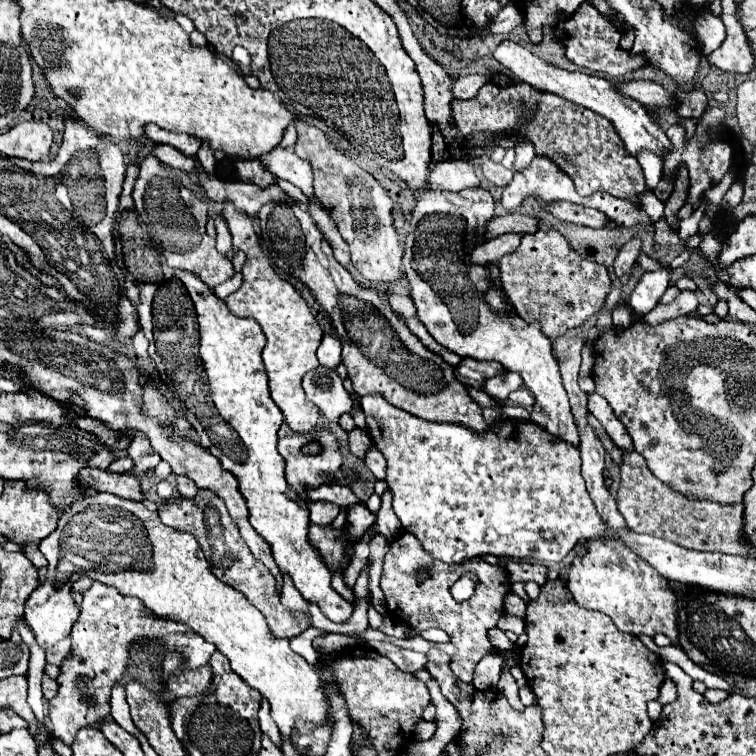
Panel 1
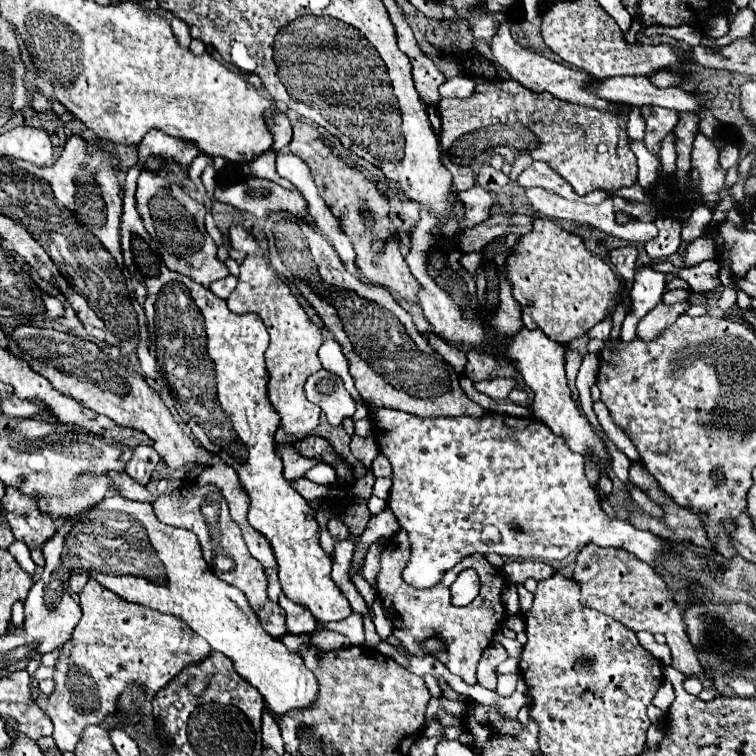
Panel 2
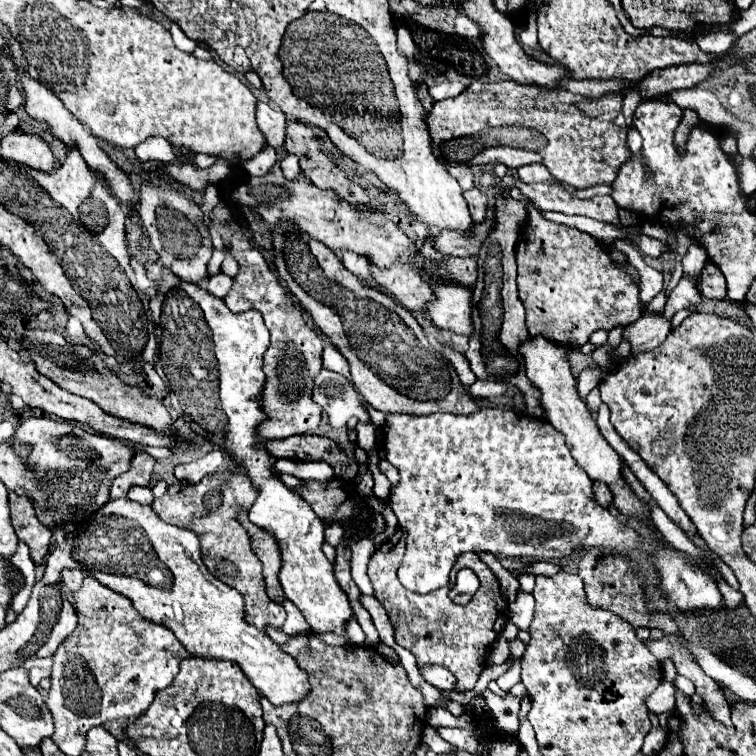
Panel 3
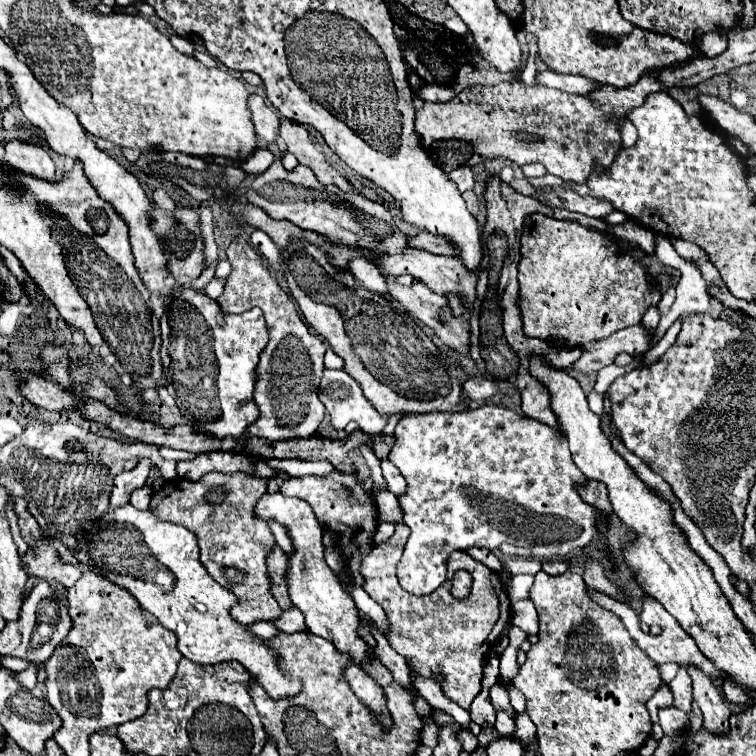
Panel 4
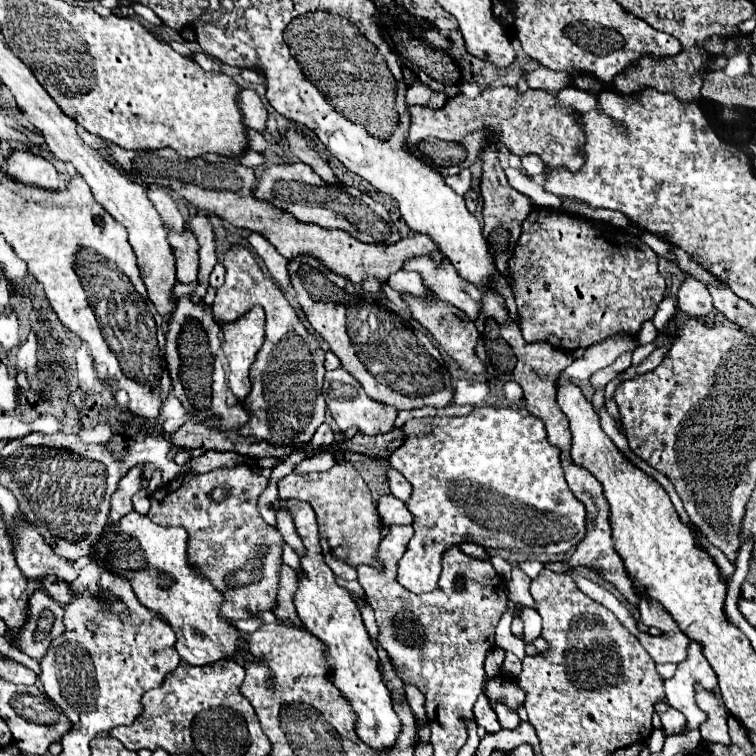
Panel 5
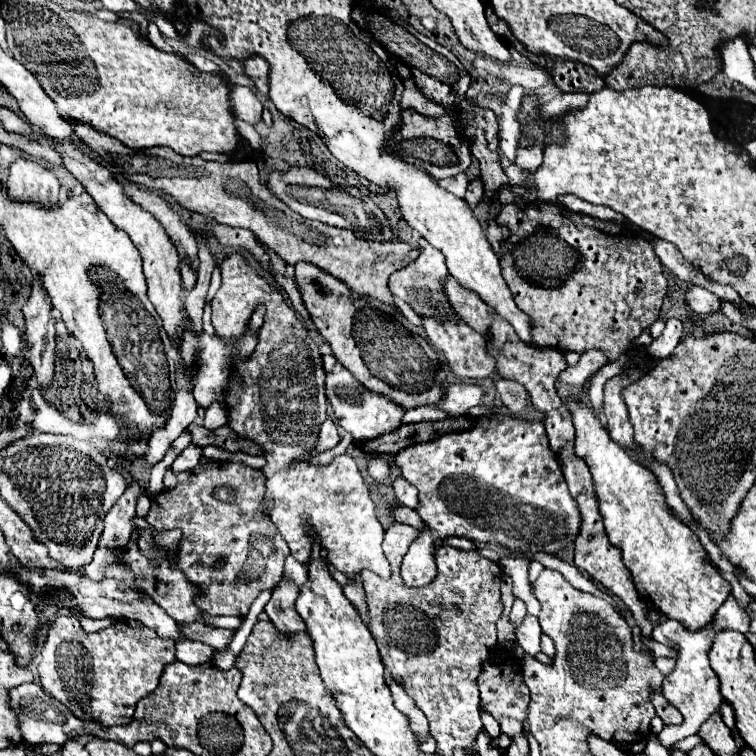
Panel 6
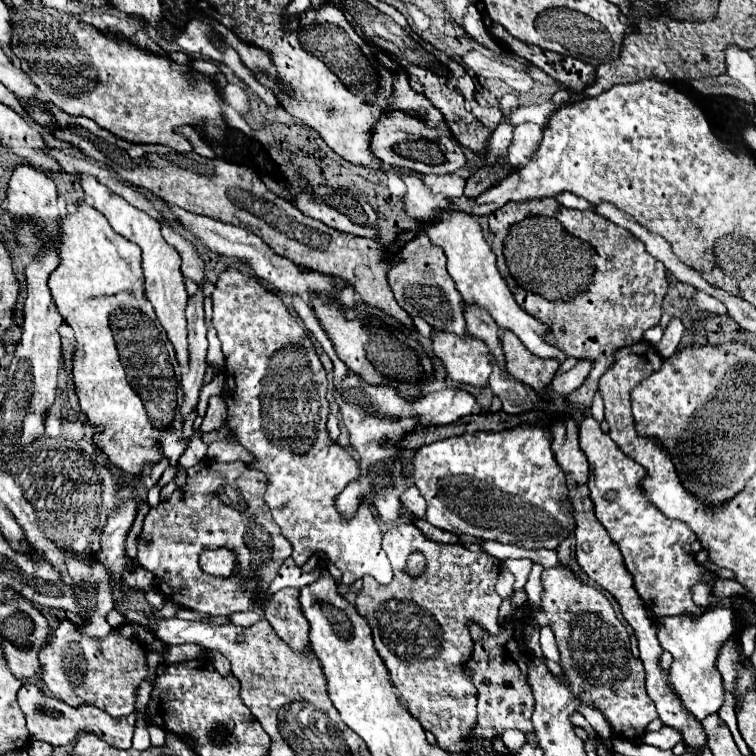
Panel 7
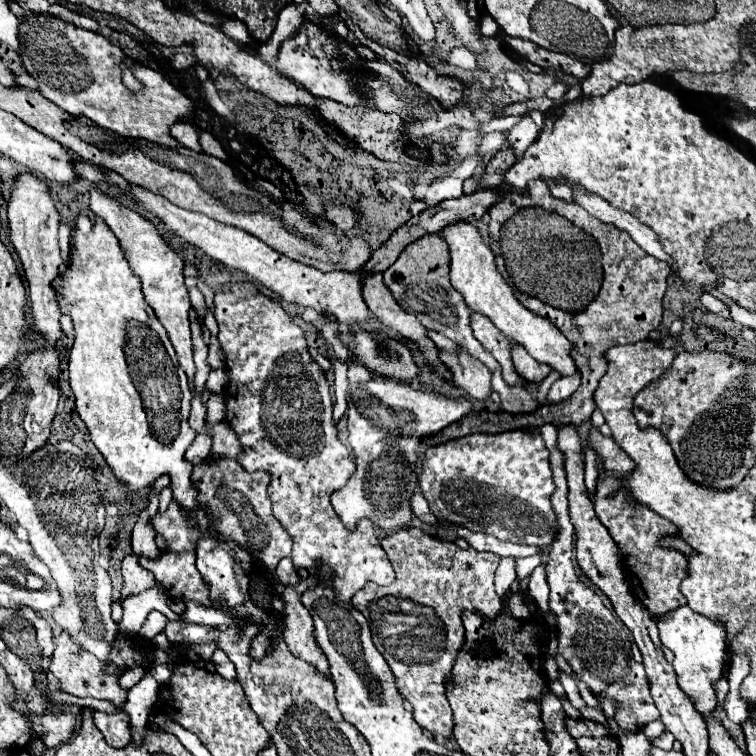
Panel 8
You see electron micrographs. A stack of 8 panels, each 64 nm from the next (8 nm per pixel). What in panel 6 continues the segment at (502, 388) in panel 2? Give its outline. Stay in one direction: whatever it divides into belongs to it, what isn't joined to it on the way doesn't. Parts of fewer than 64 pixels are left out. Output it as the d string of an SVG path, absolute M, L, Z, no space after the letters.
M458 382L458 384L450 384L446 396L442 398L442 402L438 404L438 408L446 410L452 418L466 414L468 408L478 406L482 400L482 386L478 384L470 384L470 382Z

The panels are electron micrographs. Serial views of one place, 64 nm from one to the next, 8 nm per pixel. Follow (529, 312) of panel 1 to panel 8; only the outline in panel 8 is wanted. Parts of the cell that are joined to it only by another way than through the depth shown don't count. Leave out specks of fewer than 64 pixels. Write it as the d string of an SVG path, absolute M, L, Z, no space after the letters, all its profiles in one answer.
M534 180L528 184L526 194L520 194L520 192L504 194L504 198L498 204L494 204L488 212L490 214L490 230L488 230L490 232L490 248L496 256L498 272L504 276L504 280L508 284L512 284L512 276L508 276L508 270L504 268L504 258L500 254L500 228L520 208L528 208L528 206L544 208L546 212L556 212L560 216L566 216L572 224L576 224L580 230L588 232L596 242L600 242L602 282L600 282L598 294L590 300L590 304L580 304L580 300L576 300L576 312L566 312L566 310L560 312L560 308L552 308L550 304L544 304L542 300L536 300L534 296L528 296L516 288L516 292L518 292L516 298L520 300L520 304L524 304L524 308L528 308L530 312L534 312L542 318L548 318L572 342L572 358L576 360L576 366L582 370L580 388L568 400L564 400L560 404L540 406L536 412L530 414L528 426L542 426L546 422L550 422L554 426L564 426L564 424L578 426L578 424L590 420L590 416L596 408L596 404L592 402L592 396L598 386L598 380L604 376L604 372L608 368L608 360L604 360L604 352L608 352L608 348L612 348L612 344L620 346L646 340L648 334L658 328L658 324L662 320L662 296L666 292L666 276L670 274L670 266L666 262L656 260L654 256L646 254L640 248L640 288L634 288L636 246L638 244L630 238L630 234L590 216L580 204L568 204L564 200L556 200L542 180Z

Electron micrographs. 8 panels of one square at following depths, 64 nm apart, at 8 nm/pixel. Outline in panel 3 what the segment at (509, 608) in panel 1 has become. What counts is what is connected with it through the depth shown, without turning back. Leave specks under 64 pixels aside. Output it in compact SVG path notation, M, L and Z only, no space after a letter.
M490 552L480 554L480 558L484 558L484 562L488 562L488 566L496 572L496 576L498 576L498 580L500 580L500 584L502 584L504 598L506 598L508 602L514 602L514 600L516 600L516 594L518 594L518 590L520 590L518 580L516 580L516 578L496 560L496 556L492 556Z

